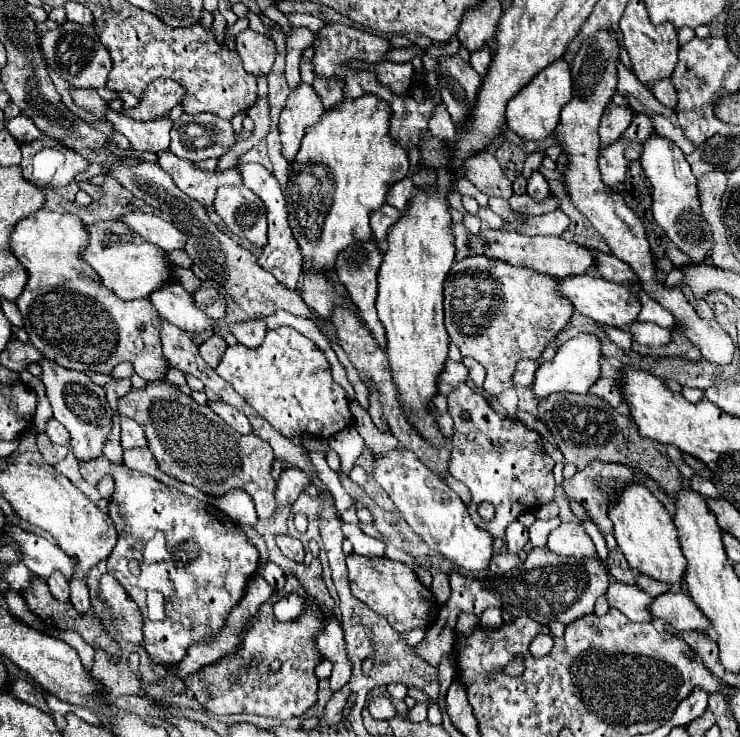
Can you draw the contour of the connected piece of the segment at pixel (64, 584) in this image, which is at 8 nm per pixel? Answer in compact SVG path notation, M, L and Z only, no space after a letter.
M56 570L48 578L48 586L50 586L50 592L56 600L70 600L70 586L68 586L68 580L62 576L62 572Z

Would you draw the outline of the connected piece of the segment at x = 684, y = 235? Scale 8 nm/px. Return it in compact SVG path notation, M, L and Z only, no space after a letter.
M652 134L646 142L642 142L640 164L646 178L652 184L652 212L656 222L664 228L666 236L692 260L702 262L708 258L712 242L710 242L710 226L706 224L700 212L700 200L696 190L696 178L690 170L690 164L682 150L668 138Z

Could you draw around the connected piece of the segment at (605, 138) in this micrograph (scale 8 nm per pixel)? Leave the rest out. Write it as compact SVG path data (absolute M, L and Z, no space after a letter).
M608 104L606 112L602 114L600 128L598 128L602 148L606 148L612 142L616 142L620 138L620 134L624 134L624 130L630 126L632 118L634 118L634 110L630 106Z

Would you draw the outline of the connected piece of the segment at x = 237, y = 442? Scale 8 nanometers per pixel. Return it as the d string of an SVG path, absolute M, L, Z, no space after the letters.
M168 382L132 388L118 402L118 416L128 416L142 426L148 444L152 444L148 450L168 476L192 484L208 496L224 496L240 488L254 500L260 520L274 516L274 452L270 444L256 434L238 434L208 406L196 404L188 394L180 392L178 386Z

